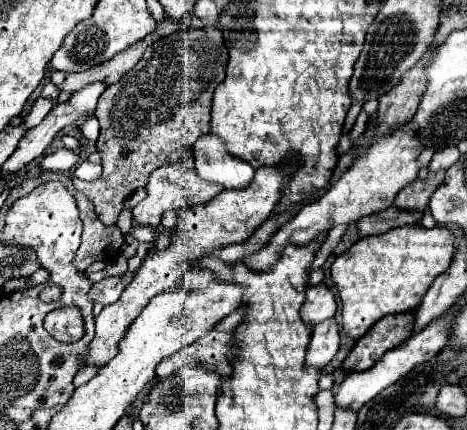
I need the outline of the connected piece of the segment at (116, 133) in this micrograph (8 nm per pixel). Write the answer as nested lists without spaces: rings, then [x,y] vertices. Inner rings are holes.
[[[217,26],[199,30],[181,30],[151,44],[137,68],[121,82],[107,86],[97,104],[101,132],[97,152],[103,158],[103,174],[93,181],[71,177],[95,206],[99,220],[113,226],[123,210],[123,202],[141,186],[159,166],[183,162],[185,155],[195,160],[193,144],[209,132],[211,100],[215,86],[225,78],[229,52],[223,32]]]

